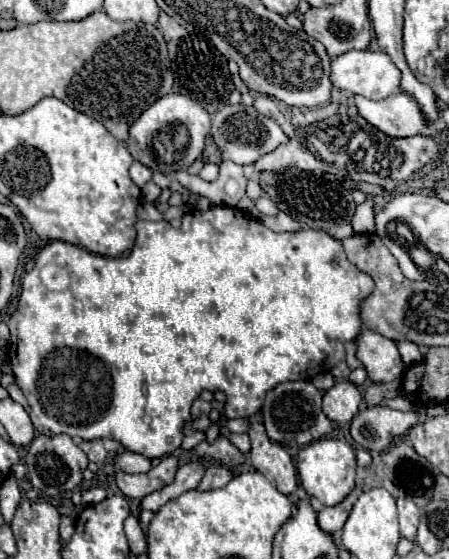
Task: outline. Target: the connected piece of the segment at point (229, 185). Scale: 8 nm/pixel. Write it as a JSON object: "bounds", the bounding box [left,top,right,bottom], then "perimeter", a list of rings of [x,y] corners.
{"bounds":[178,160,246,206],"perimeter":[[[224,160],[220,164],[220,176],[214,182],[204,182],[200,178],[184,178],[182,172],[178,172],[178,182],[188,188],[190,192],[208,198],[212,204],[218,206],[236,206],[244,192],[246,192],[246,176],[242,166],[232,164],[230,160]]]}

